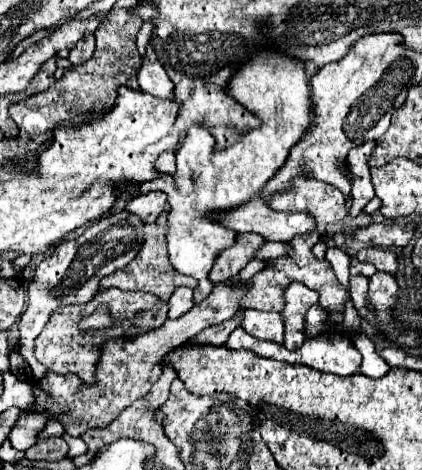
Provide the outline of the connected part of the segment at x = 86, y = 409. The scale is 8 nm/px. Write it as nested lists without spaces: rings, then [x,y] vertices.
[[[219,282],[213,286],[211,294],[201,302],[201,304],[195,304],[187,314],[183,314],[181,318],[175,318],[175,320],[167,320],[163,326],[151,330],[151,332],[145,332],[145,334],[139,334],[135,338],[117,338],[117,340],[107,340],[101,348],[101,356],[99,356],[99,364],[95,366],[95,384],[83,384],[83,380],[79,380],[79,376],[73,376],[71,372],[69,374],[57,374],[57,372],[45,372],[45,376],[41,380],[33,380],[31,382],[31,390],[35,394],[35,402],[23,410],[19,414],[21,416],[27,416],[27,414],[45,414],[47,420],[57,420],[63,424],[65,432],[71,434],[71,436],[81,436],[87,428],[107,428],[129,404],[133,404],[137,398],[143,398],[151,384],[161,376],[161,360],[163,356],[171,350],[171,348],[177,348],[179,344],[191,340],[195,334],[199,334],[203,328],[207,326],[213,326],[213,324],[221,324],[225,320],[229,320],[237,310],[239,310],[239,300],[243,300],[243,296],[247,294],[247,286],[245,282],[233,282],[233,284],[227,284],[227,282]]]

